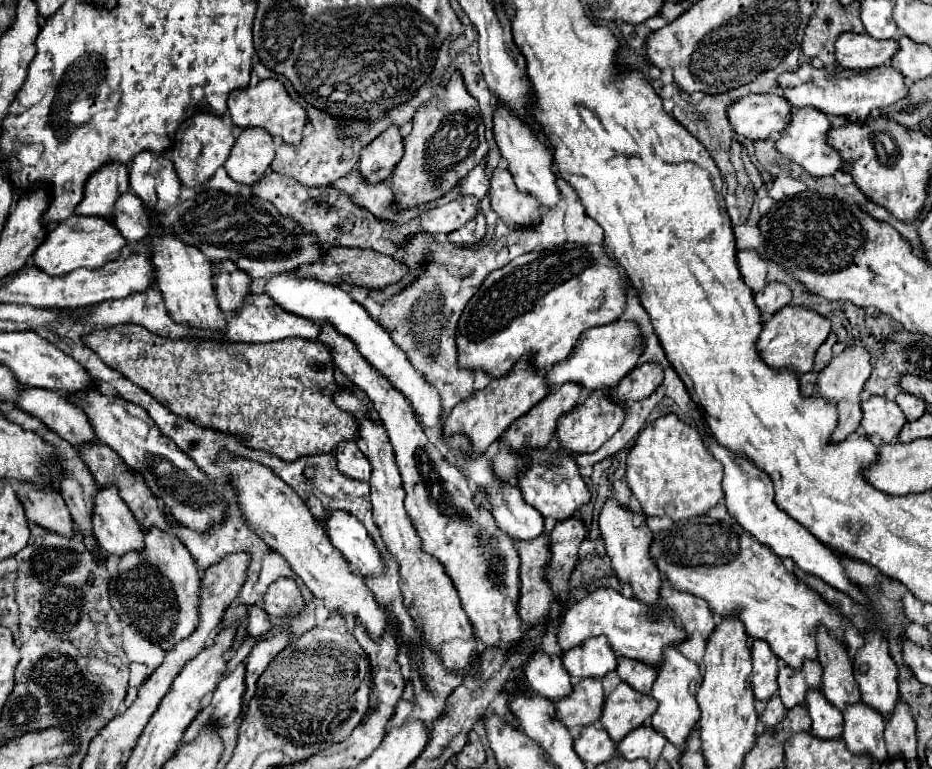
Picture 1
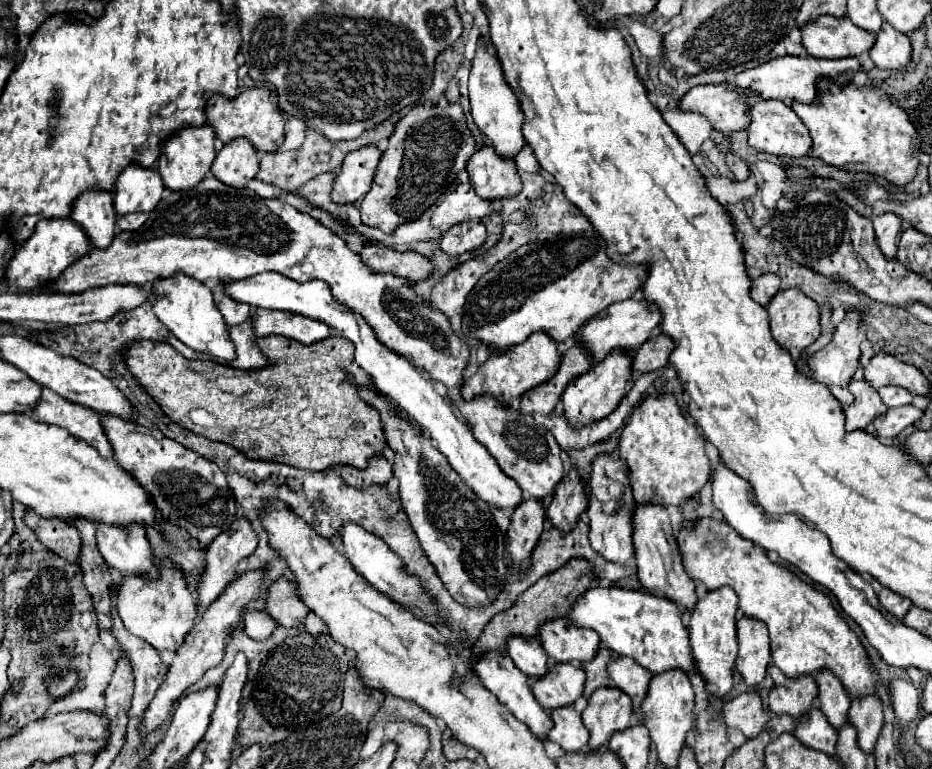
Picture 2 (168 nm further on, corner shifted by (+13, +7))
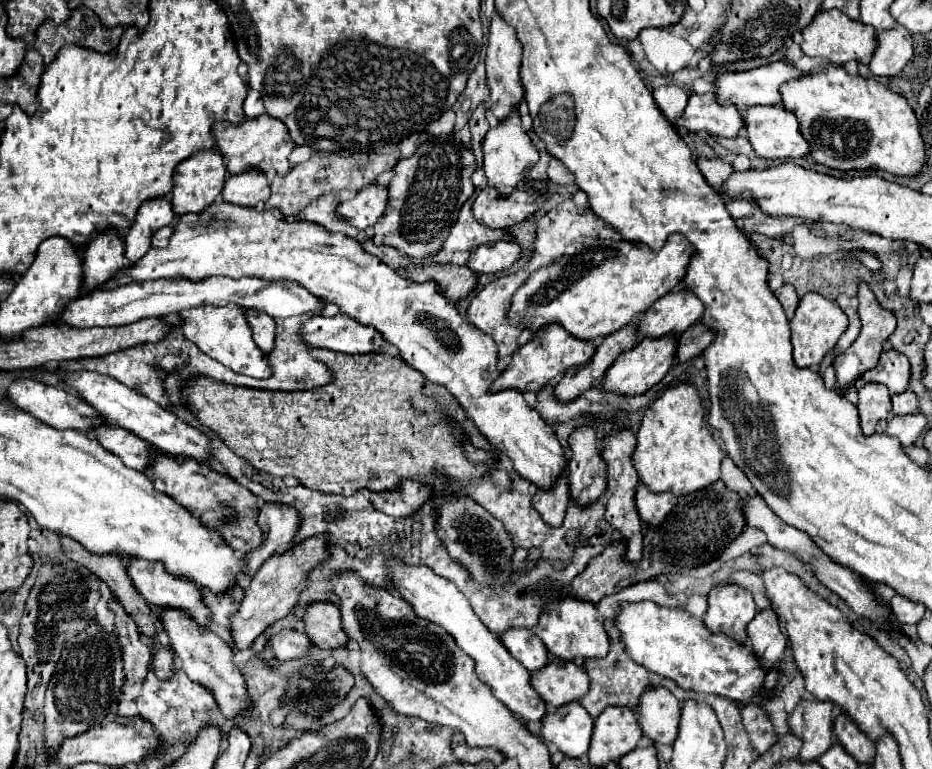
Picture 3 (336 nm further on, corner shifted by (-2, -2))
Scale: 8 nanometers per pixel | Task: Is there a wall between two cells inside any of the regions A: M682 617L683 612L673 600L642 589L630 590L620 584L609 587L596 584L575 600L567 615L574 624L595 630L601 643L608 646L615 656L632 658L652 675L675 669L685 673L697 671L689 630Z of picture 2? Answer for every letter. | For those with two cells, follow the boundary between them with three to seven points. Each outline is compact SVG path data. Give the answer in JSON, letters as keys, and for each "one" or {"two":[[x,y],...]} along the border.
{"A":"one"}

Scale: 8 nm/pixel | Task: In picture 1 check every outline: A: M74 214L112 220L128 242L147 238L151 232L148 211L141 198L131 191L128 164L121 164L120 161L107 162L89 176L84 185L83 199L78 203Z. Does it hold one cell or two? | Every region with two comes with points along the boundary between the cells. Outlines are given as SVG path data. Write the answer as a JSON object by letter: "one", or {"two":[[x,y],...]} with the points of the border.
{"A":{"two":[[130,191],[123,192],[113,202],[112,219]]}}

